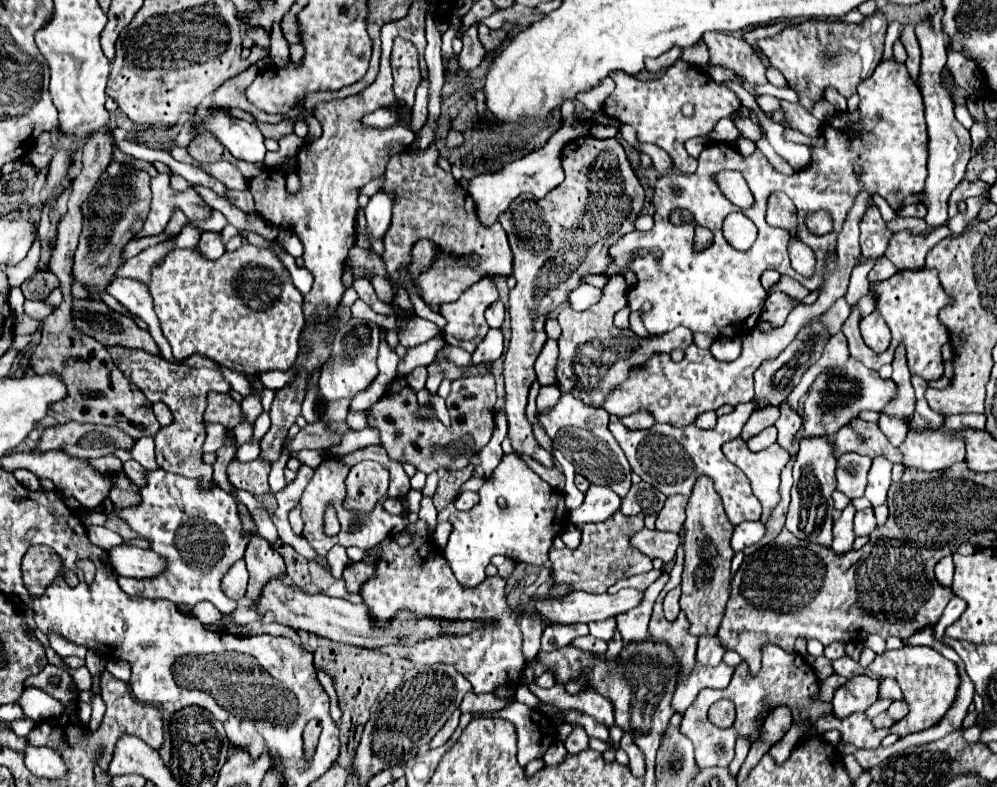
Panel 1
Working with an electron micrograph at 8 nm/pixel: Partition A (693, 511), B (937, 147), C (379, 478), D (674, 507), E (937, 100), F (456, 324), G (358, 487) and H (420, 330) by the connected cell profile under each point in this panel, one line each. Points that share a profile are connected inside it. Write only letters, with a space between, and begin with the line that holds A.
A
B E
C G
D
F
H

